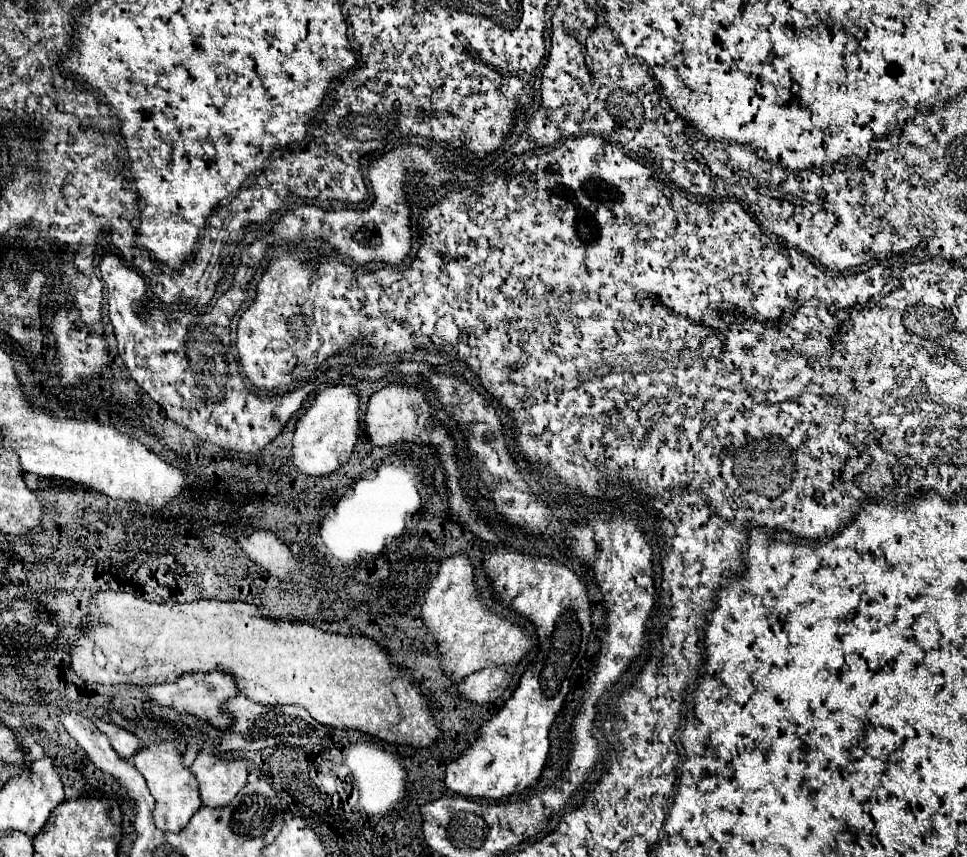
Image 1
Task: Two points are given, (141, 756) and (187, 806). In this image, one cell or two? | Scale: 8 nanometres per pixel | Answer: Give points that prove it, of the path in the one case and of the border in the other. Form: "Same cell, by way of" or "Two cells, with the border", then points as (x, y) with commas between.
Same cell, by way of (167, 783)

